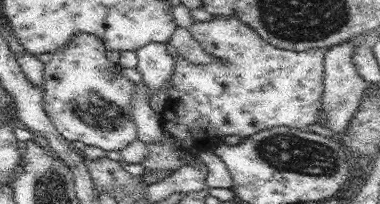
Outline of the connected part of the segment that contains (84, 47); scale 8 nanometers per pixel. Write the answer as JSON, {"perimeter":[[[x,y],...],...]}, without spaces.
{"perimeter":[[[76,34],[67,46],[52,52],[50,61],[43,71],[43,108],[54,127],[70,143],[82,141],[85,145],[95,145],[106,151],[120,151],[137,139],[134,123],[132,98],[138,85],[122,76],[121,66],[106,58],[107,47],[100,38],[92,34]]]}

